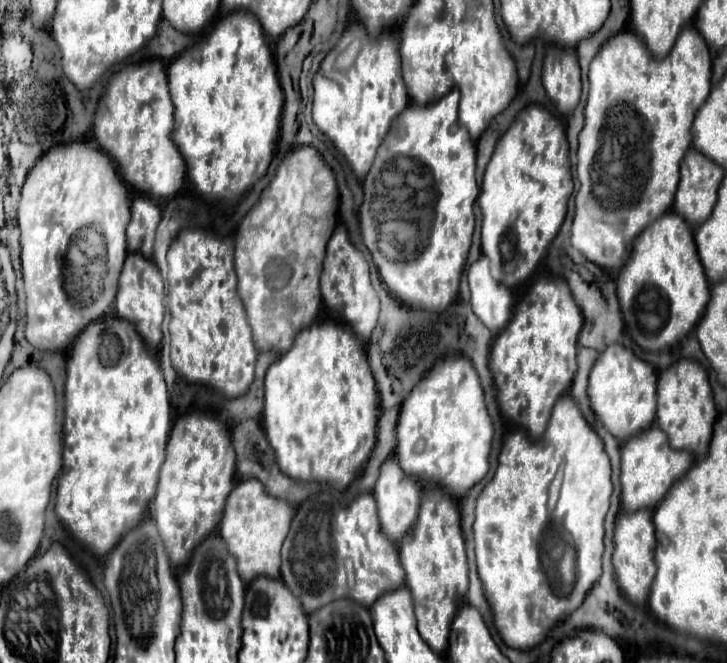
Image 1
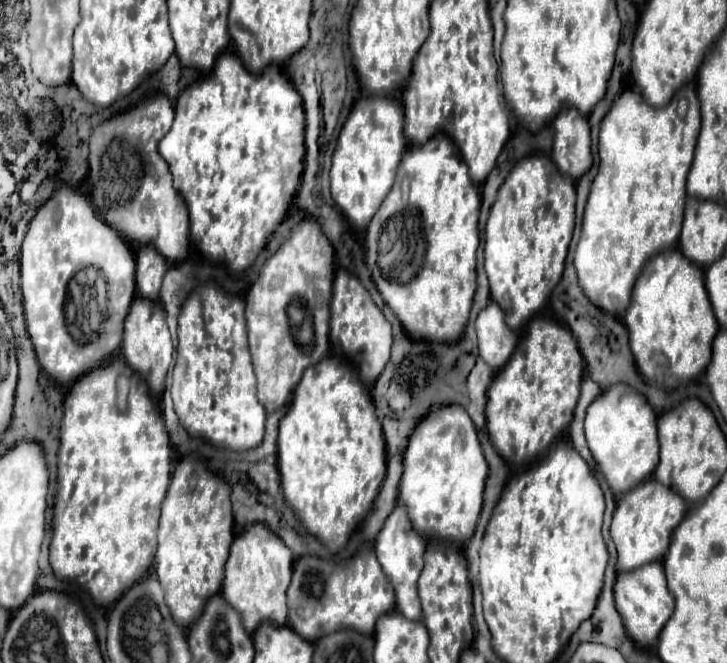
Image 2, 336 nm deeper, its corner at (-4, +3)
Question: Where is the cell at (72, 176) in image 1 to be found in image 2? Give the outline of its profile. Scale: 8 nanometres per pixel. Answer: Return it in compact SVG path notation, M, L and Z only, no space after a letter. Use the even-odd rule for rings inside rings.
M61 183L31 219L21 245L19 263L27 331L41 367L59 383L75 381L93 367L99 367L99 361L103 361L121 345L123 321L135 297L135 257L123 237L119 237L111 225L103 225L103 221L99 221L91 201L81 191ZM89 265L103 269L107 279L107 321L99 325L99 337L73 339L67 333L69 327L65 325L63 317L65 289L69 279L79 269ZM75 341L83 345L75 345Z

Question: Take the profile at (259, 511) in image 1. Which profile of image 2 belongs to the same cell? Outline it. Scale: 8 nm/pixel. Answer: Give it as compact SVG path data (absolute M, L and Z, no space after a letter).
M251 523L235 535L227 559L223 595L241 613L243 625L249 633L253 633L261 621L275 621L277 625L287 625L285 591L291 581L291 565L291 549L267 525Z

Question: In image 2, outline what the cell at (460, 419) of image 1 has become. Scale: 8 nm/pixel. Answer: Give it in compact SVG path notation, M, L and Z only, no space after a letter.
M441 405L431 409L409 437L399 499L407 505L411 523L421 535L465 543L479 519L485 477L487 461L469 413L461 405Z

